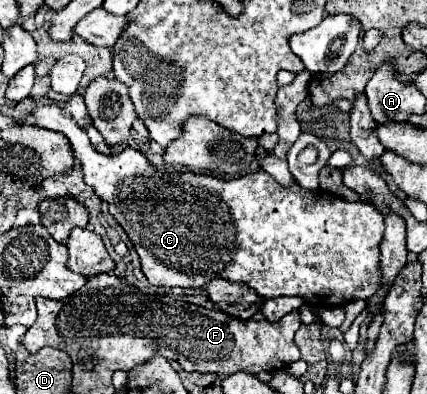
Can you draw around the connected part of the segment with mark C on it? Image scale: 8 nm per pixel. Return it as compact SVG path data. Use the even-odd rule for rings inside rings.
M40 104L36 106L32 112L30 112L30 118L34 118L34 124L36 126L42 126L42 128L50 128L50 130L56 130L56 132L62 132L68 140L70 140L70 146L72 146L72 152L74 156L82 162L82 168L84 168L84 180L86 184L90 184L94 188L94 192L106 200L110 204L110 214L122 224L122 228L128 232L138 256L140 256L140 262L142 262L142 272L144 276L148 278L150 284L154 286L182 286L182 288L200 288L204 284L208 284L210 280L214 278L226 278L226 280L232 280L232 282L244 282L248 284L250 288L254 288L262 298L278 298L278 296L302 296L306 304L312 304L312 306L318 306L318 308L326 308L326 306L340 306L340 304L346 304L350 300L368 300L372 298L378 290L380 290L380 284L382 284L382 270L380 270L380 242L384 238L384 218L382 214L372 208L372 204L364 204L364 202L346 202L338 196L332 196L324 190L316 190L316 192L310 192L310 190L304 190L304 188L282 188L270 174L266 172L250 172L242 178L236 178L236 180L218 180L214 176L206 176L206 174L192 174L192 172L174 172L174 174L166 174L166 172L160 172L156 170L154 166L150 166L150 162L146 160L146 156L138 150L122 150L120 154L116 156L104 156L100 152L96 152L86 136L86 132L82 128L76 126L76 122L72 120L72 114L58 106L58 104Z

